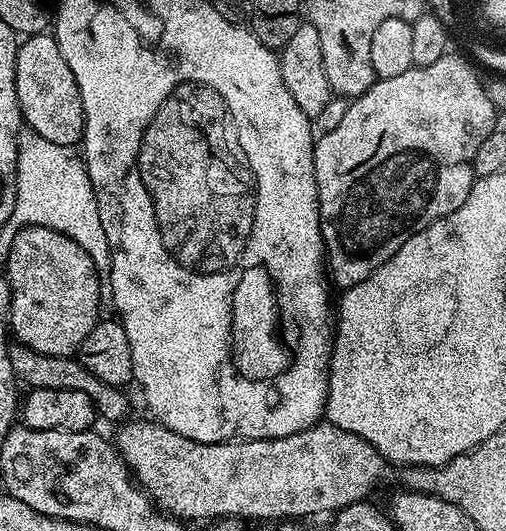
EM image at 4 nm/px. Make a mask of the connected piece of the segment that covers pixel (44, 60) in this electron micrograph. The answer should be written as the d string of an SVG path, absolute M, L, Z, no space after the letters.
M49 32L35 33L27 36L18 46L16 55L16 99L20 103L23 122L36 135L48 139L48 143L77 146L82 139L84 123L84 103L80 99L80 87L76 87L76 79L68 63L64 63L64 55L60 55L58 40Z

